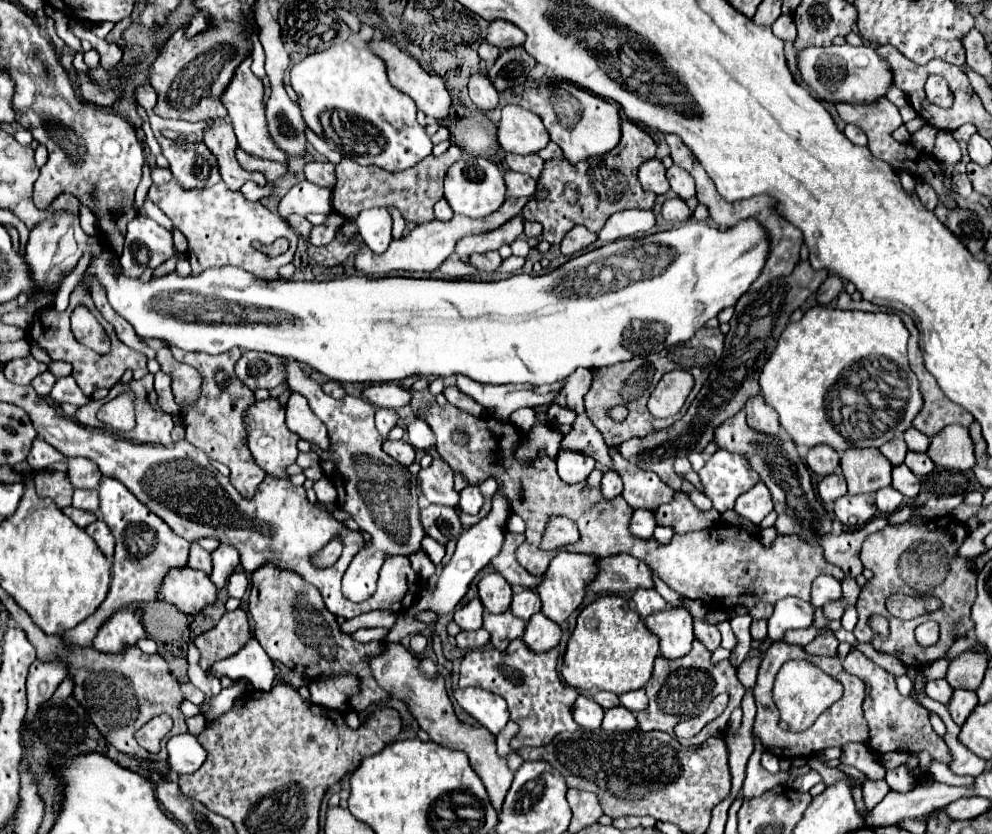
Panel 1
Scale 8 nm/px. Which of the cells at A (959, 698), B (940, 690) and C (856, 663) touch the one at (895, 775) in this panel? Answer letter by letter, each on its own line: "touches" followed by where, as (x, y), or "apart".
A: apart
B: apart
C: touches (909, 770)

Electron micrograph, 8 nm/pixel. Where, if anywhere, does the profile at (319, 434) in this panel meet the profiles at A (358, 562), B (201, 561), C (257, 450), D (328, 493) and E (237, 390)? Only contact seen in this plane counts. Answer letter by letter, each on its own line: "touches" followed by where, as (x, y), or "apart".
A: touches (319, 420)
B: apart
C: touches (287, 425)
D: apart
E: apart

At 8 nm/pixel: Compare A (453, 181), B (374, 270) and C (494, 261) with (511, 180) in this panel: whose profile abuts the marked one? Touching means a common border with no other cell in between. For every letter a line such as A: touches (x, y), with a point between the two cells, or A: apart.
A: touches (504, 183)
B: touches (522, 198)
C: apart

